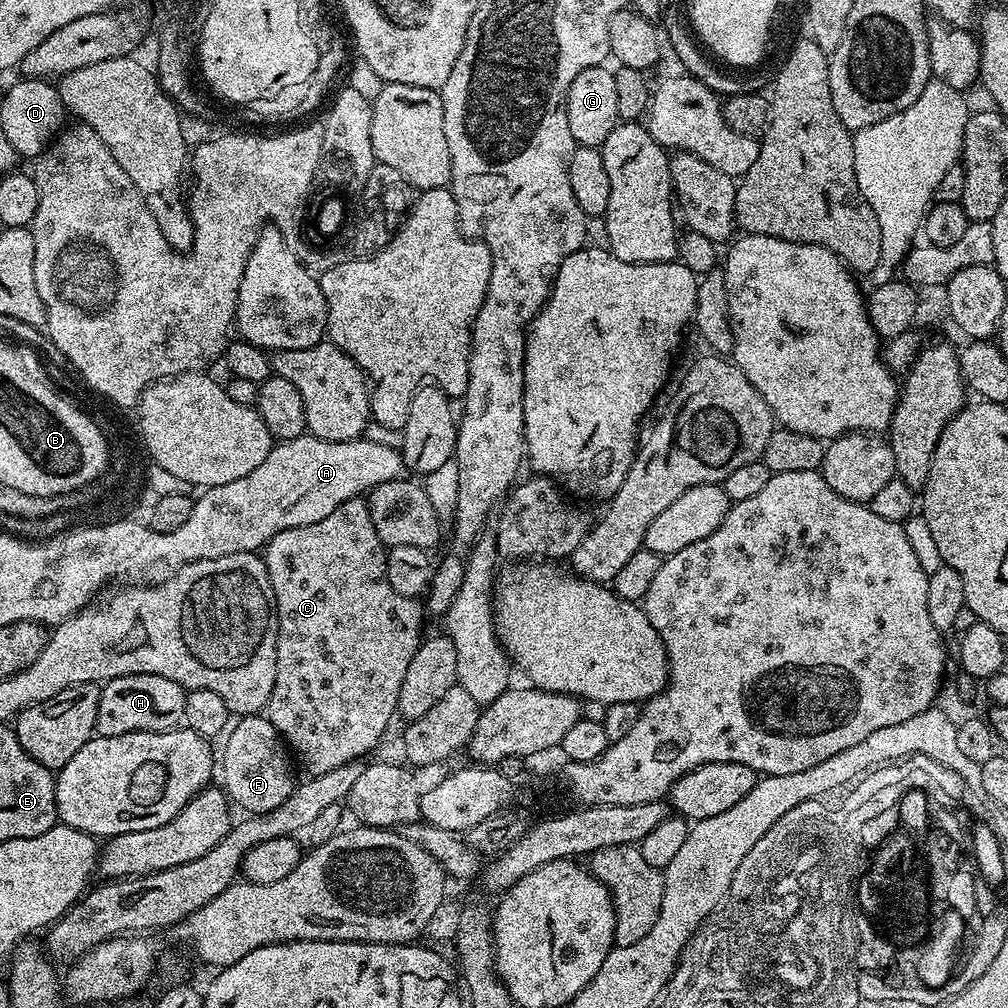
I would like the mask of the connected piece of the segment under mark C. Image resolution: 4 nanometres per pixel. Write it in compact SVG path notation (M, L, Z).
M355 496L342 502L338 510L326 514L322 522L310 522L306 526L294 526L290 530L274 534L274 538L270 538L262 549L262 559L276 599L276 677L274 690L268 699L266 717L280 732L287 747L292 750L296 748L301 762L309 768L307 771L313 776L338 770L338 766L346 766L355 760L363 761L367 752L372 752L379 746L392 716L397 715L398 690L402 690L402 678L406 678L410 658L414 658L425 635L425 605L417 597L398 594L398 590L390 586L386 578L386 549L378 538L378 530L374 530L374 521L370 518L368 501L364 496Z

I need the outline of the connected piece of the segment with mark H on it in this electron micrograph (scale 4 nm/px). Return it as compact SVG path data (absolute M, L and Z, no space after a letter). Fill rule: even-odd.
M130 674L107 681L100 689L100 705L96 715L96 732L102 736L117 736L131 732L168 732L184 719L185 689L170 678L158 678L154 674Z

